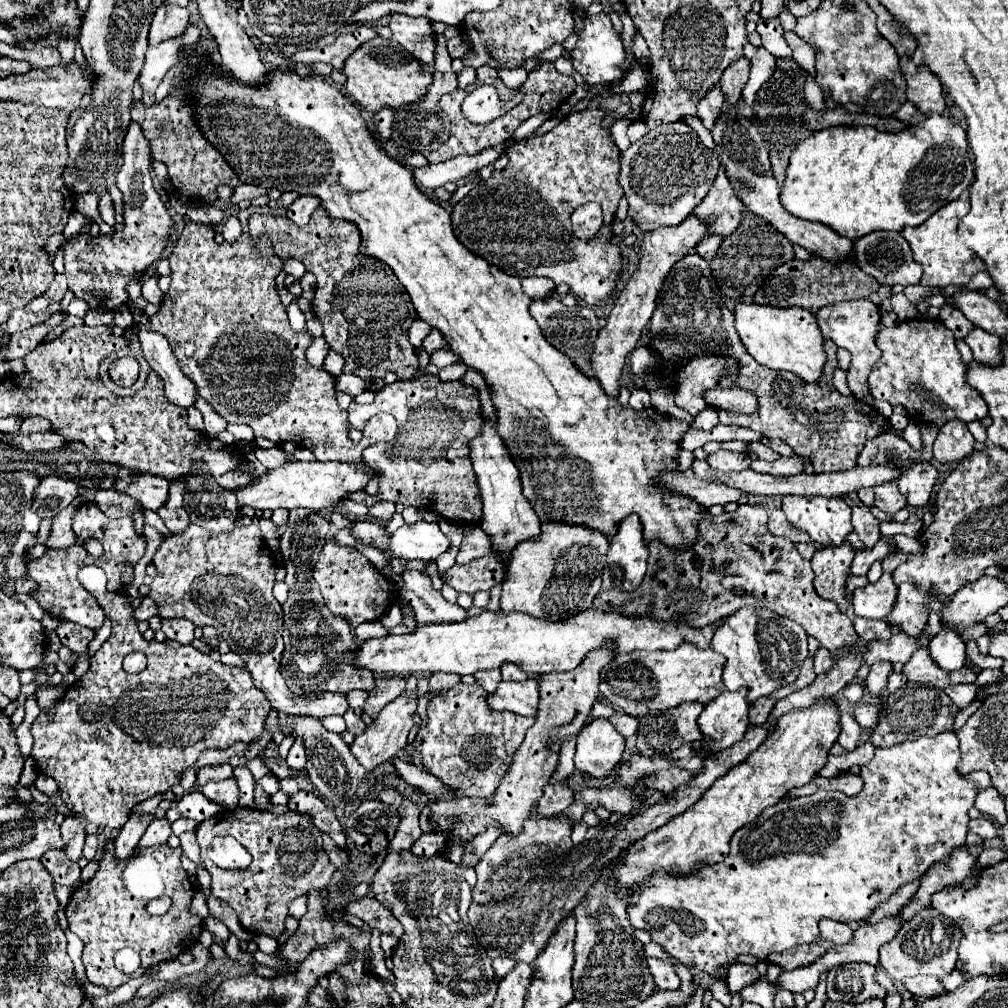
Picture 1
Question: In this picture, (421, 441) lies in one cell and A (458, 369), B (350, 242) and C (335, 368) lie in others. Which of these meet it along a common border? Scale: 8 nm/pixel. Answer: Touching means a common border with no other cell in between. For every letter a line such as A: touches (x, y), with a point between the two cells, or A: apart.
A: touches (447, 381)
B: touches (404, 379)
C: apart

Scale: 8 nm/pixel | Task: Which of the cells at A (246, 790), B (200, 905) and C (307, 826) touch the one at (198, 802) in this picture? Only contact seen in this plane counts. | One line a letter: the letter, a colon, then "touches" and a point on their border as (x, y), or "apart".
A: apart
B: apart
C: touches (210, 816)

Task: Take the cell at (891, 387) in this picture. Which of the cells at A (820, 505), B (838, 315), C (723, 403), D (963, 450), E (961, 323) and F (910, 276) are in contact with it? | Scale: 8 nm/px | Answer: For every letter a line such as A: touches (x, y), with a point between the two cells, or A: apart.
A: apart
B: touches (877, 361)
C: apart
D: touches (951, 419)
E: touches (947, 327)
F: apart

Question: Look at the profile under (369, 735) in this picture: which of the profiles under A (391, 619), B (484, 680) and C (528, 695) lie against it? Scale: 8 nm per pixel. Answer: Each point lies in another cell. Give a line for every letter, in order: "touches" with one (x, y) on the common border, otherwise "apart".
A: apart
B: apart
C: apart

